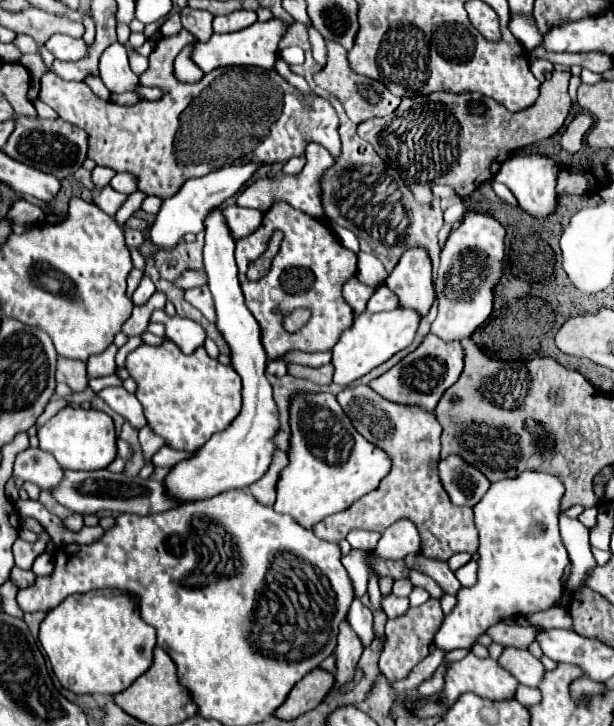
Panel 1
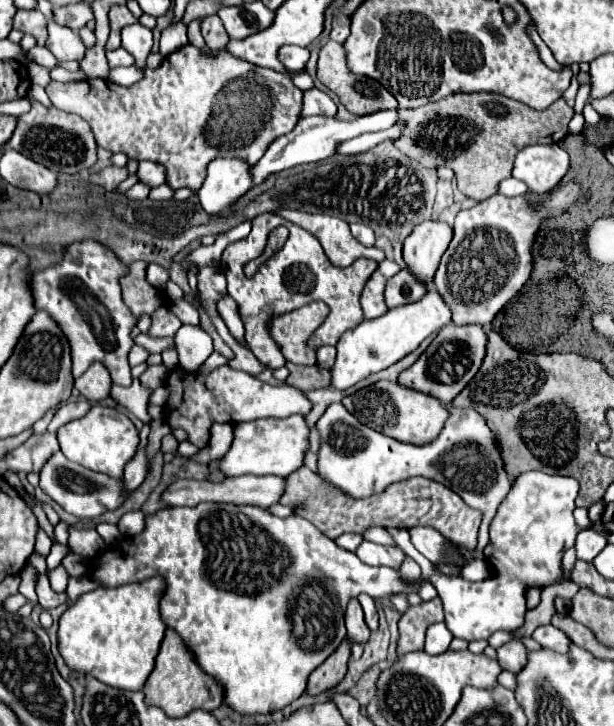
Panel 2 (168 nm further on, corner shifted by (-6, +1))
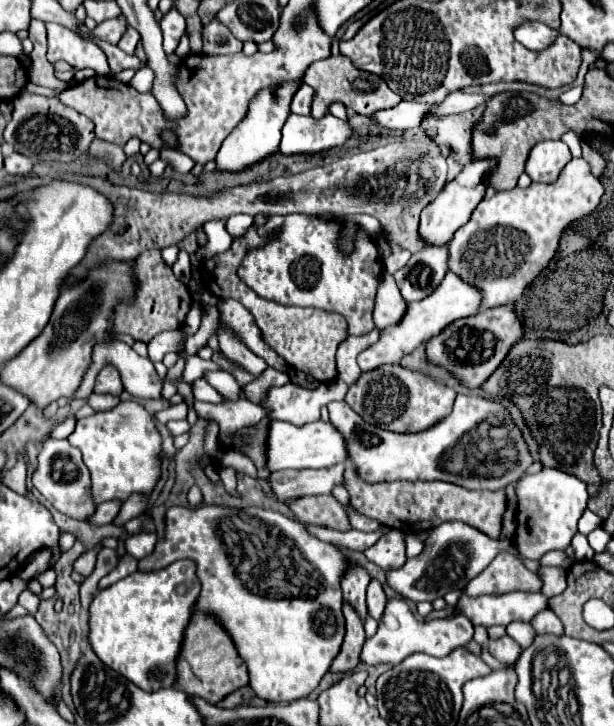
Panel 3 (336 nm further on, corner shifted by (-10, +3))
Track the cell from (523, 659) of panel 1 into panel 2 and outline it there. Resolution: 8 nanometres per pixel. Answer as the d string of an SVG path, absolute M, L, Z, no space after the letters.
M508 642L504 646L500 646L498 650L498 664L502 666L502 670L510 670L510 672L518 672L520 666L524 666L526 662L526 648L522 642Z

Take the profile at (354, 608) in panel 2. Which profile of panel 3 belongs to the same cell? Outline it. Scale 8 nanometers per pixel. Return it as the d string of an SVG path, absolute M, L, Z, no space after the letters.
M352 564L342 578L344 602L348 602L358 612L358 616L362 620L366 620L366 616L368 616L368 608L366 608L366 586L368 586L368 582L370 582L368 572L356 564Z

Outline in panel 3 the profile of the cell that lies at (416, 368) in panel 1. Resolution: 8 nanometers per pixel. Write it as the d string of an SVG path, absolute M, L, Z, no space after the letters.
M498 306L490 310L482 310L476 316L460 318L448 328L444 328L438 336L428 340L426 344L426 358L430 364L448 370L462 386L478 388L504 360L510 346L520 340L522 326L514 314L512 306Z

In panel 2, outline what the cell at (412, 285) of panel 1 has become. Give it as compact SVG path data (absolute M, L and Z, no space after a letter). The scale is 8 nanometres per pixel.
M438 220L420 222L414 226L412 234L404 240L404 260L410 270L416 270L418 278L428 278L432 282L436 266L444 250L452 240L452 226Z

